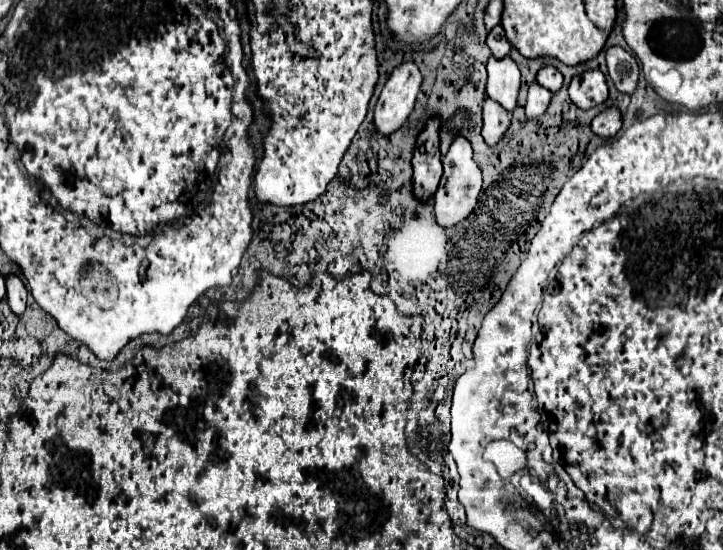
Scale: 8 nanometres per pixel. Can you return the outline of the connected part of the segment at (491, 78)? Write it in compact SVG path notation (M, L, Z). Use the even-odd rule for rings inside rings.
M510 56L498 60L490 58L488 60L488 84L486 84L486 94L504 110L514 112L518 104L518 90L520 90L520 70L514 64Z

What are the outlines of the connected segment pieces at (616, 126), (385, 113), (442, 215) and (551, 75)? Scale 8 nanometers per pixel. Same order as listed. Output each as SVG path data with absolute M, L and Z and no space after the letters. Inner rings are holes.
M608 108L604 112L600 112L594 120L592 120L592 132L596 136L602 136L602 138L612 138L618 134L618 130L622 128L622 116L616 108Z
M404 62L392 72L374 108L374 126L382 136L390 136L406 124L414 110L420 82L422 76L414 62Z
M462 136L454 138L448 154L442 158L442 164L444 164L444 174L442 174L440 186L434 194L434 214L436 214L436 222L440 226L452 228L474 212L480 190L482 190L482 174L480 174L480 168L476 166L476 162L472 160L470 142Z
M546 66L546 68L542 68L540 72L538 72L538 84L540 86L544 86L546 90L550 90L552 94L554 92L558 92L560 88L562 88L562 74L556 70L556 68L552 68L552 66Z

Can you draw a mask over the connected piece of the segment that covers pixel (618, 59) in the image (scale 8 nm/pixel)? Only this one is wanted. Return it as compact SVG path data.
M614 46L606 50L606 62L608 62L610 78L618 88L618 92L632 96L638 86L638 74L640 74L636 58L624 48Z

